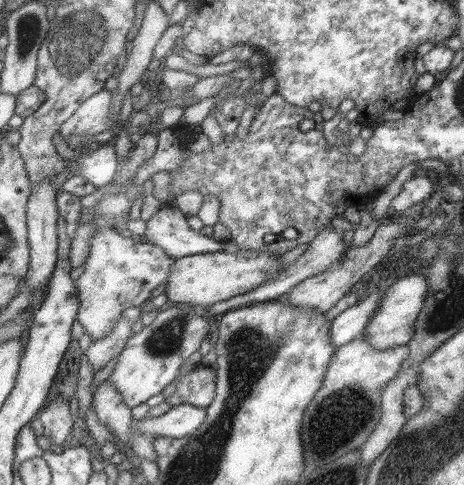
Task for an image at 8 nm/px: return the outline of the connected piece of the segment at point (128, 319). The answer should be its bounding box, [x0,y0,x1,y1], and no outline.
[86,306,140,371]

